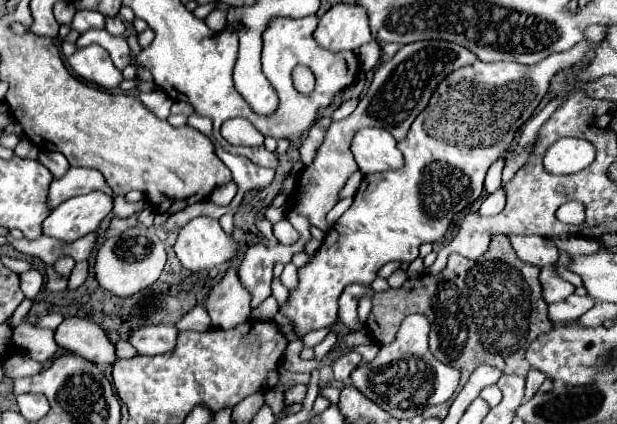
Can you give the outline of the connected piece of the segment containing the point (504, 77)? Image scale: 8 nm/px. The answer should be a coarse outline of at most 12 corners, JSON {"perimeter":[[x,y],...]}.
{"perimeter":[[536,65],[448,75],[366,175],[280,313],[296,337],[338,321],[348,283],[412,263],[480,197],[552,77]]}

